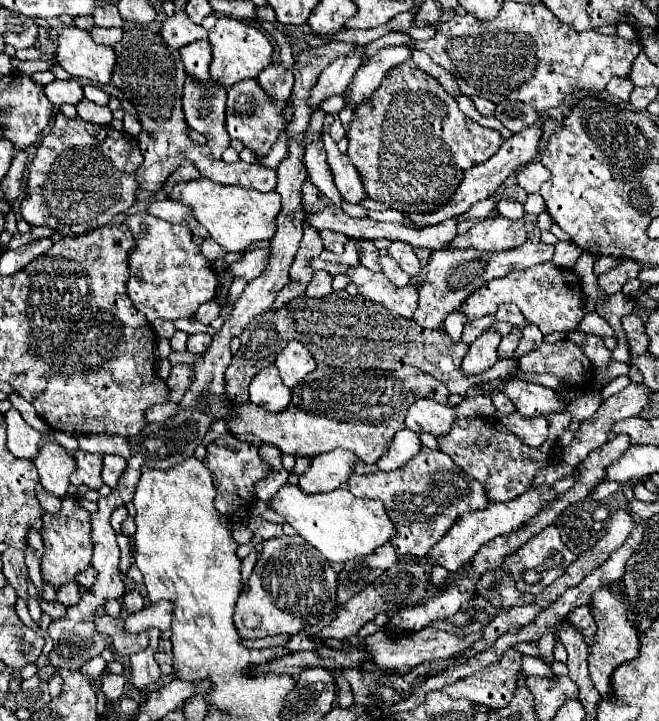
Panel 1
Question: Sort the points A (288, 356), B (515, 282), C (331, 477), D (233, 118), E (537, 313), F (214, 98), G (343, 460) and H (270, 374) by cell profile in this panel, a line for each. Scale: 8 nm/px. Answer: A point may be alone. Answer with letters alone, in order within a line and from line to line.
A
B E
C G
D
F
H

